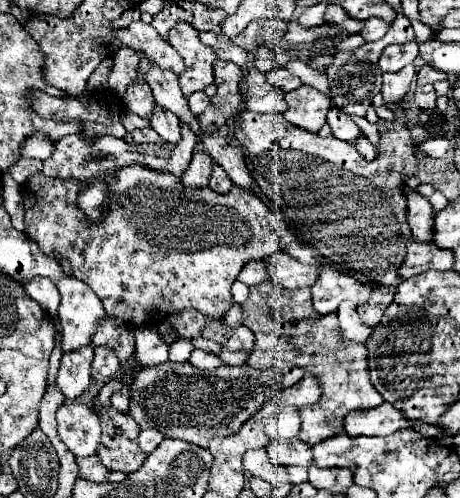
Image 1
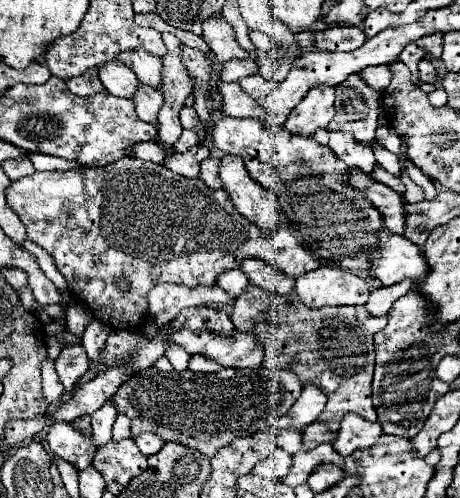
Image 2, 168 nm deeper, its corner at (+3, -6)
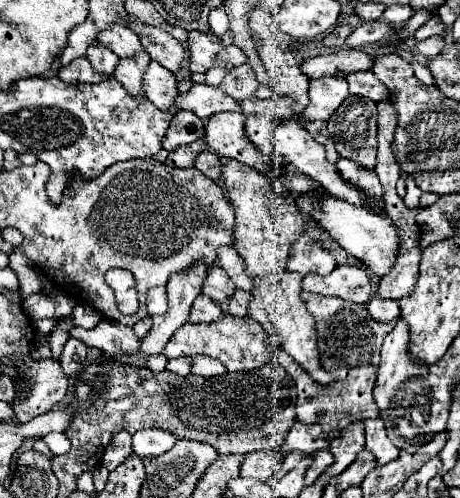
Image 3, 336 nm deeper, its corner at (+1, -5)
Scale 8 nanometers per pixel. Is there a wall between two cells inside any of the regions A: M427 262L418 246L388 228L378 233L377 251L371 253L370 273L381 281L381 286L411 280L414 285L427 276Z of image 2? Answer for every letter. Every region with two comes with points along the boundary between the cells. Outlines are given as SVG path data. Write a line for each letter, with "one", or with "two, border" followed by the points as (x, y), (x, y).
A: one

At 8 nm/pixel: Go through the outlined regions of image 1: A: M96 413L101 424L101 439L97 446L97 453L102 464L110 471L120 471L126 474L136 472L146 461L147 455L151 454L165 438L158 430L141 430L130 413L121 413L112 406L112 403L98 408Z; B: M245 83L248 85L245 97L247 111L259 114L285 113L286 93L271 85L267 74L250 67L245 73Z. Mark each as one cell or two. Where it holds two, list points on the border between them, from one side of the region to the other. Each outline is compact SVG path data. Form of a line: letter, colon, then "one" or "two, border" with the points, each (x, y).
A: two, border (141, 430), (136, 436), (136, 442), (146, 455)
B: one

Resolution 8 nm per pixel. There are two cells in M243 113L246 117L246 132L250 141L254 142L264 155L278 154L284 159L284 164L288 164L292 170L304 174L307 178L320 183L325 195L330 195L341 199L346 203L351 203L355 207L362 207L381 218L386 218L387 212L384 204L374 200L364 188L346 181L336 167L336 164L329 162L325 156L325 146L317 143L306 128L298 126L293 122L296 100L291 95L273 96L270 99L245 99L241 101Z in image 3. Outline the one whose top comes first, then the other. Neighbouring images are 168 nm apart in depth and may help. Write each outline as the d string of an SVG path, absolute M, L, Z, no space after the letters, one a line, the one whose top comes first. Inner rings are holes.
M284 95L270 99L245 99L240 104L246 117L247 137L264 155L275 155L275 128L282 122L292 120L296 109L295 98Z
M293 120L282 122L275 128L273 147L275 155L281 155L284 159L284 164L288 164L292 170L320 183L325 195L336 197L341 199L341 201L355 205L355 207L362 207L362 209L371 211L371 213L375 213L375 215L379 215L381 218L386 218L387 212L384 204L374 200L372 196L364 191L364 188L357 187L357 185L346 181L342 174L339 173L336 164L329 162L325 156L325 146L317 143L311 137L311 134L306 131L306 128L298 126Z

